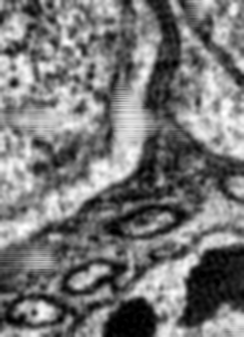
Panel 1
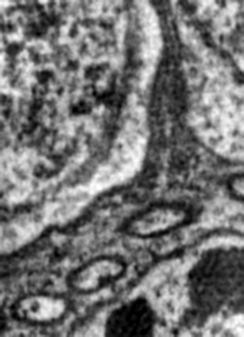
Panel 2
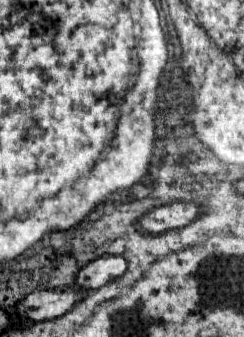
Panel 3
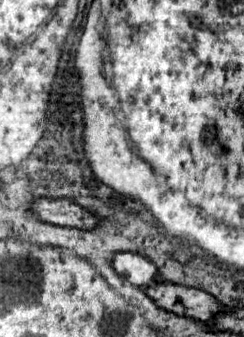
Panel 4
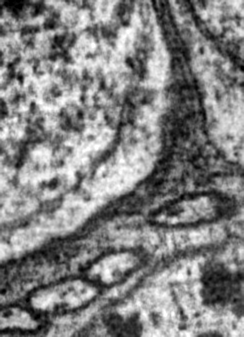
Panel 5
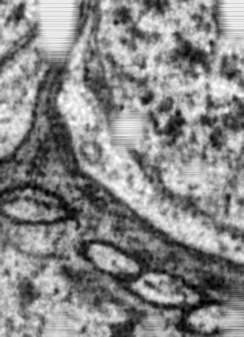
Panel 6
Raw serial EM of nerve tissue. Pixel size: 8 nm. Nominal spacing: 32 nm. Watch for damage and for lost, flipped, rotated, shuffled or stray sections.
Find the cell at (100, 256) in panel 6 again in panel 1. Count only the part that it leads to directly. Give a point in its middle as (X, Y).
(86, 280)

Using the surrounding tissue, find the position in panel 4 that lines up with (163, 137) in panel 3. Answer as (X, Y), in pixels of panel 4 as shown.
(79, 138)

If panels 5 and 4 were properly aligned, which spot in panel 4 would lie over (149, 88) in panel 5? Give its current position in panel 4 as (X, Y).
(94, 89)

